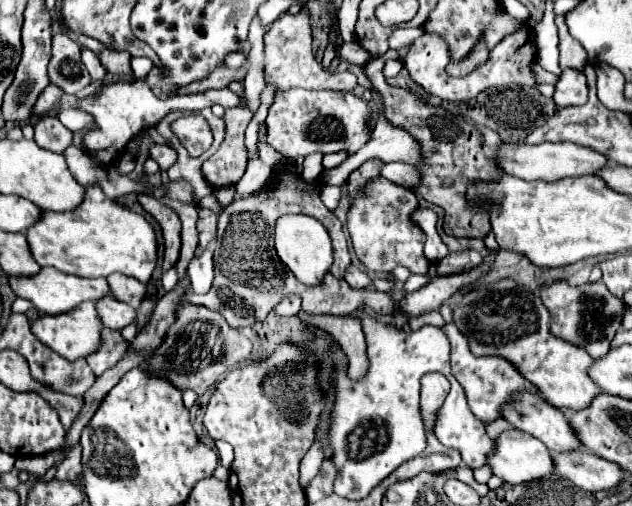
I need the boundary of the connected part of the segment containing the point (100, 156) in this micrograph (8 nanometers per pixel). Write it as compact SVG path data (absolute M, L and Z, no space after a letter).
M132 57L130 59L132 71L134 71L134 81L118 81L112 85L104 85L102 87L102 95L98 99L94 97L86 97L78 109L88 111L90 115L94 115L96 119L96 127L90 129L84 137L86 141L86 149L94 151L94 159L102 165L112 165L114 159L118 157L118 151L124 151L124 147L128 145L128 141L144 127L144 125L156 125L164 115L168 115L174 109L182 109L182 111L200 111L204 107L212 107L212 105L222 105L224 109L232 109L240 105L240 97L236 93L232 93L230 89L208 89L202 93L194 93L194 95L184 95L184 97L172 97L172 99L158 99L148 83L146 77L154 64L148 57Z

